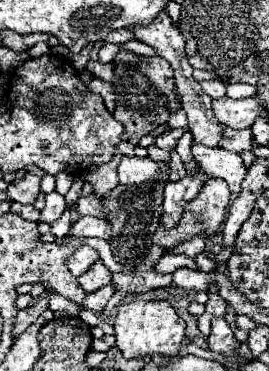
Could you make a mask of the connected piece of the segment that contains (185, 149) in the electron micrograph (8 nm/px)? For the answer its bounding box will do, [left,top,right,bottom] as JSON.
[176,130,196,170]

